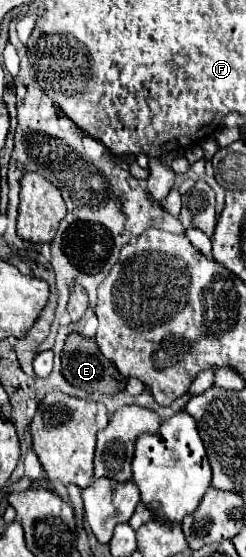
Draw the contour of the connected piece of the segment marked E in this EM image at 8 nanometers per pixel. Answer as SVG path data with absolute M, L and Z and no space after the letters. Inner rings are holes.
M78 332L60 334L58 338L62 340L62 348L54 348L56 358L54 358L52 374L48 378L38 378L38 400L42 398L42 386L46 386L46 394L54 392L54 390L60 390L60 392L64 392L68 396L74 396L74 398L80 398L80 400L86 400L86 402L102 402L108 408L108 412L116 412L118 408L122 408L126 404L140 404L140 406L156 410L162 420L168 420L170 416L174 416L174 412L184 410L186 402L190 400L190 396L184 394L172 406L162 408L152 398L150 390L144 390L140 396L128 396L126 394L126 378L122 378L122 374L118 374L116 366L108 358L102 356L102 352L98 350L94 340L82 338ZM68 344L72 344L72 352L70 352Z

